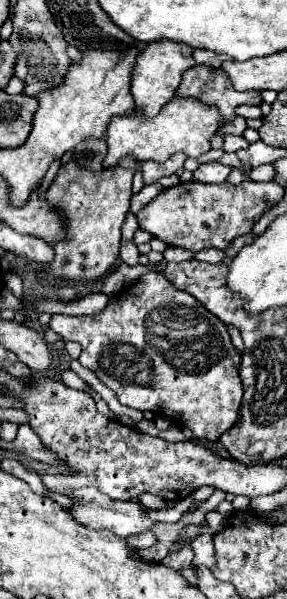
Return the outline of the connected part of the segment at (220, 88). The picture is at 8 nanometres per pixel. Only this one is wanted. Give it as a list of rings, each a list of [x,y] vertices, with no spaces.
[[[195,65],[183,73],[183,81],[177,89],[179,97],[195,97],[201,103],[217,105],[223,123],[233,119],[233,109],[239,103],[259,105],[261,93],[257,91],[235,91],[227,73],[223,69],[213,69],[207,65]]]

